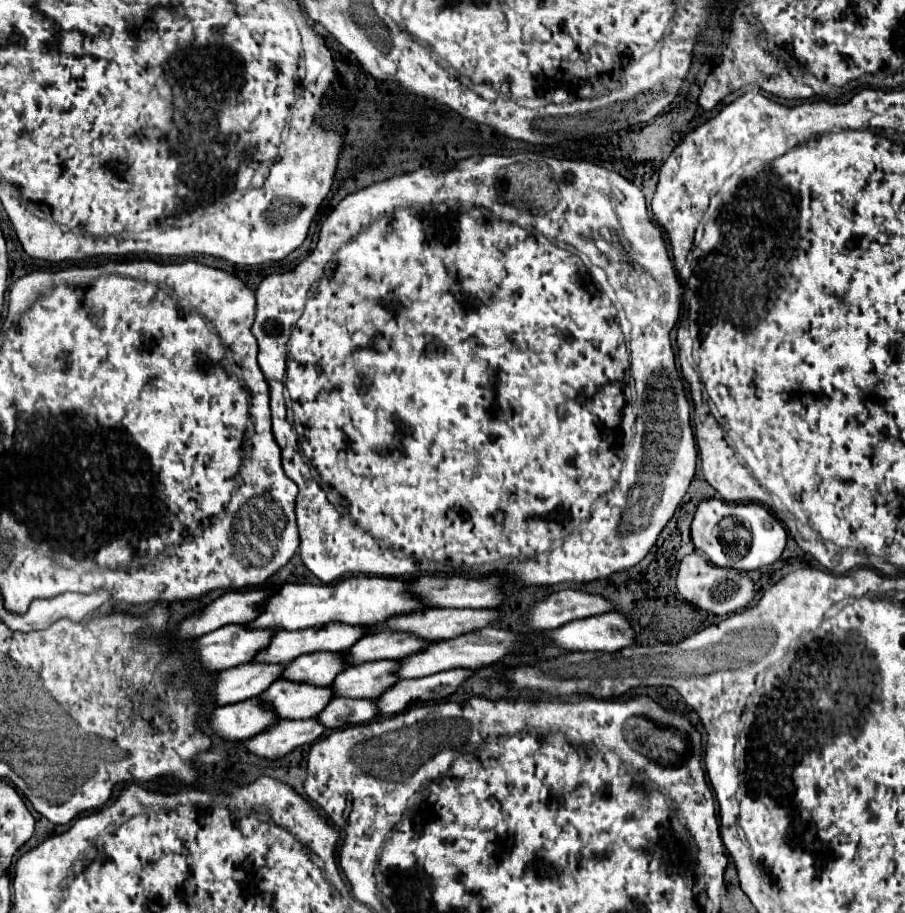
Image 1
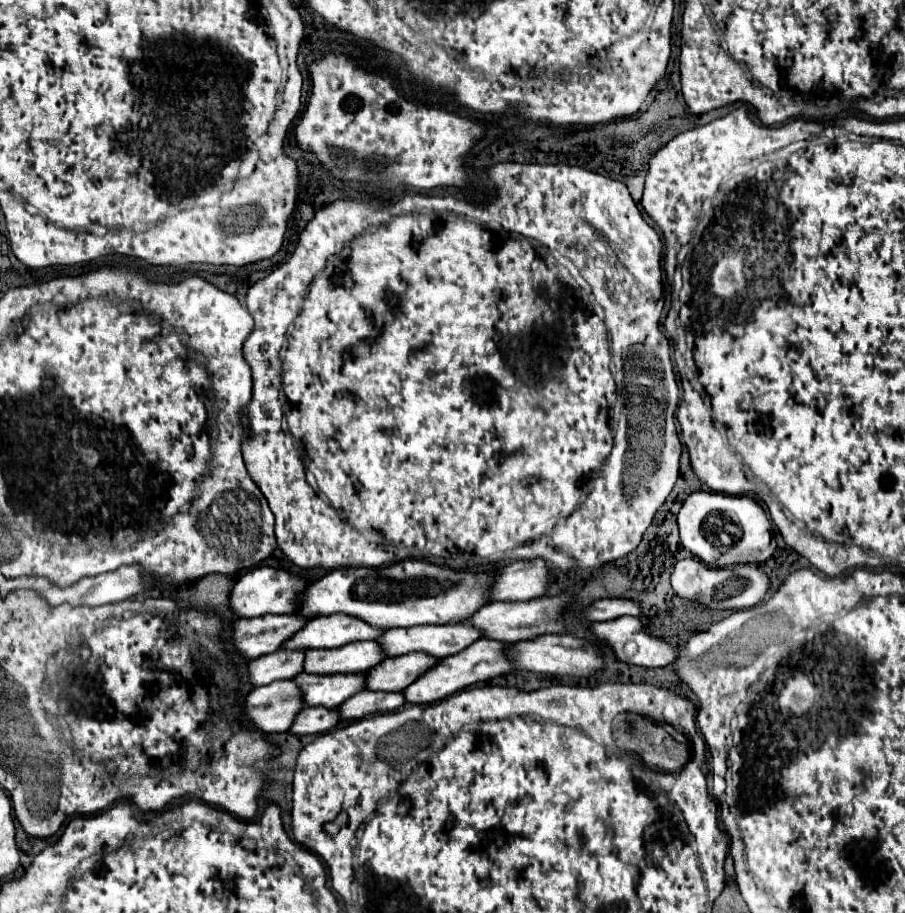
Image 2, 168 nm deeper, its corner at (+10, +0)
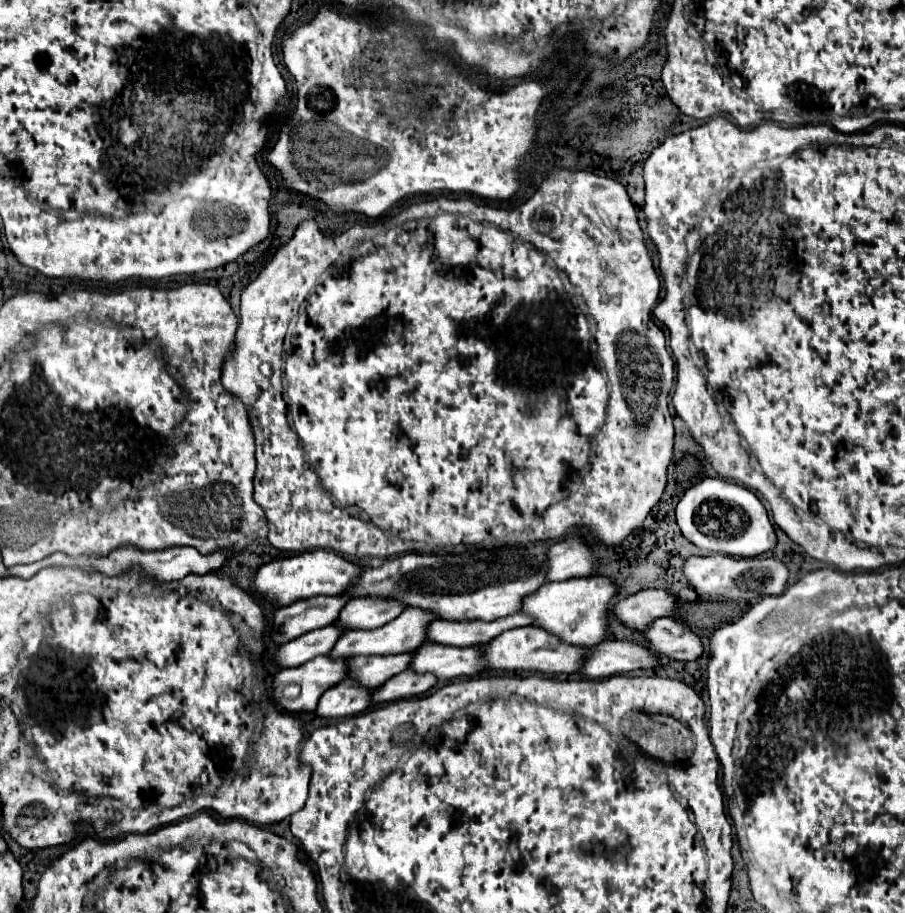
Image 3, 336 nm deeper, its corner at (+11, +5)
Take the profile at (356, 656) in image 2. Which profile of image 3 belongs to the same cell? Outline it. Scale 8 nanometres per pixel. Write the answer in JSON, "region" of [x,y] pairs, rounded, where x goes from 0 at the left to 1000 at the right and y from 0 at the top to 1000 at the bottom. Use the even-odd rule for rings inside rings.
{"region":[[[449,666],[438,679],[429,681],[427,686],[413,688],[409,692],[402,690],[387,690],[382,694],[376,697],[376,701],[371,703],[369,712],[365,714],[367,721],[387,721],[387,719],[409,719],[409,716],[444,716],[444,714],[455,714],[460,710],[464,710],[471,701],[471,690],[473,686],[482,679],[484,675],[480,670],[471,670],[466,666]]]}

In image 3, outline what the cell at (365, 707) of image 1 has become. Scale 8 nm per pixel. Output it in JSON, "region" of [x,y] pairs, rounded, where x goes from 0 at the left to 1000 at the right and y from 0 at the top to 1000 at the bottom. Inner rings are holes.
{"region":[[[449,734],[449,736],[442,736],[440,740],[435,740],[433,745],[429,745],[427,749],[422,749],[420,754],[415,754],[415,762],[411,762],[411,765],[413,765],[413,771],[420,771],[420,769],[433,769],[433,767],[442,767],[442,765],[466,762],[480,749],[482,749],[480,738],[462,738],[462,736]]]}

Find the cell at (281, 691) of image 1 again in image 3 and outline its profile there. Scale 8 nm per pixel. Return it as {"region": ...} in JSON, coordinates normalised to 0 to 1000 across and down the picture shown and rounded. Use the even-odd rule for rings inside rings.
{"region":[[[457,714],[429,716],[429,719],[391,719],[385,723],[385,740],[398,745],[404,754],[418,754],[433,740],[446,736],[455,727]]]}

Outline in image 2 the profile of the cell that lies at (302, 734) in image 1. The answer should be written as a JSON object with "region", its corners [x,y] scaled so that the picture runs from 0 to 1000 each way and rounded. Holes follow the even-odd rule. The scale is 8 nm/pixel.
{"region":[[[333,777],[319,798],[322,805],[348,805],[368,798],[375,792],[368,777]]]}

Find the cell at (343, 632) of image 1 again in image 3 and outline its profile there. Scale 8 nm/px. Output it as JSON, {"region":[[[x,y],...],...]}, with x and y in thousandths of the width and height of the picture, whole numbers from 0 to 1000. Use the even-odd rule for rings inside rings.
{"region":[[[396,653],[380,664],[371,683],[389,690],[413,690],[440,677],[446,670],[446,666],[446,662],[433,655]]]}

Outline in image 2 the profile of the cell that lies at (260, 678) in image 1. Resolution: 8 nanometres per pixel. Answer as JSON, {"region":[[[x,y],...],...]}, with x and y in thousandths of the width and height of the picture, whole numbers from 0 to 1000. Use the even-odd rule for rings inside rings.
{"region":[[[297,715],[297,717],[288,717],[284,722],[275,724],[275,748],[280,752],[288,752],[288,750],[297,750],[302,746],[310,746],[310,744],[322,744],[324,739],[333,737],[333,728],[335,728],[335,715]]]}

